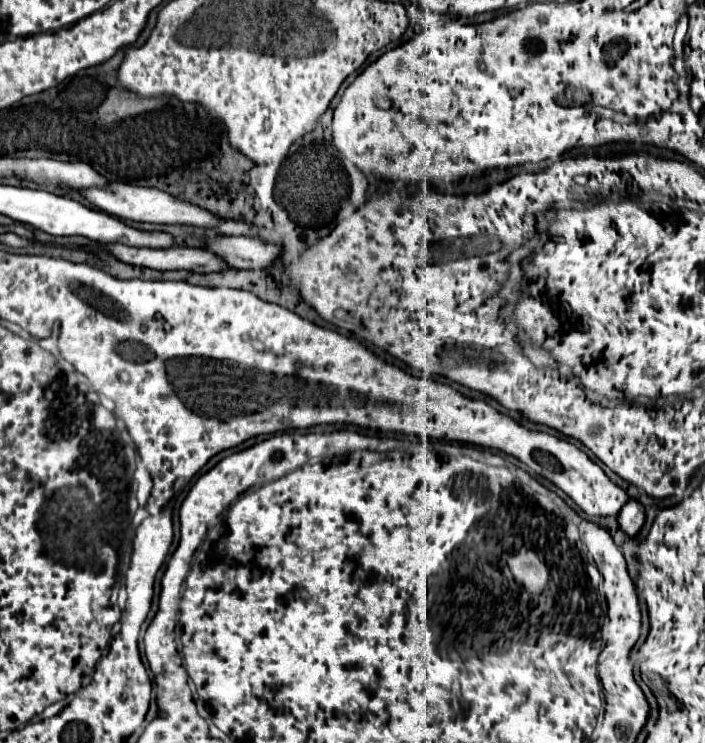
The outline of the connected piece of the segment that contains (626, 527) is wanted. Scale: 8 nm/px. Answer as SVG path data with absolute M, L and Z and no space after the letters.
M630 498L630 502L626 502L618 514L618 524L628 536L636 536L644 524L644 506L638 500Z

